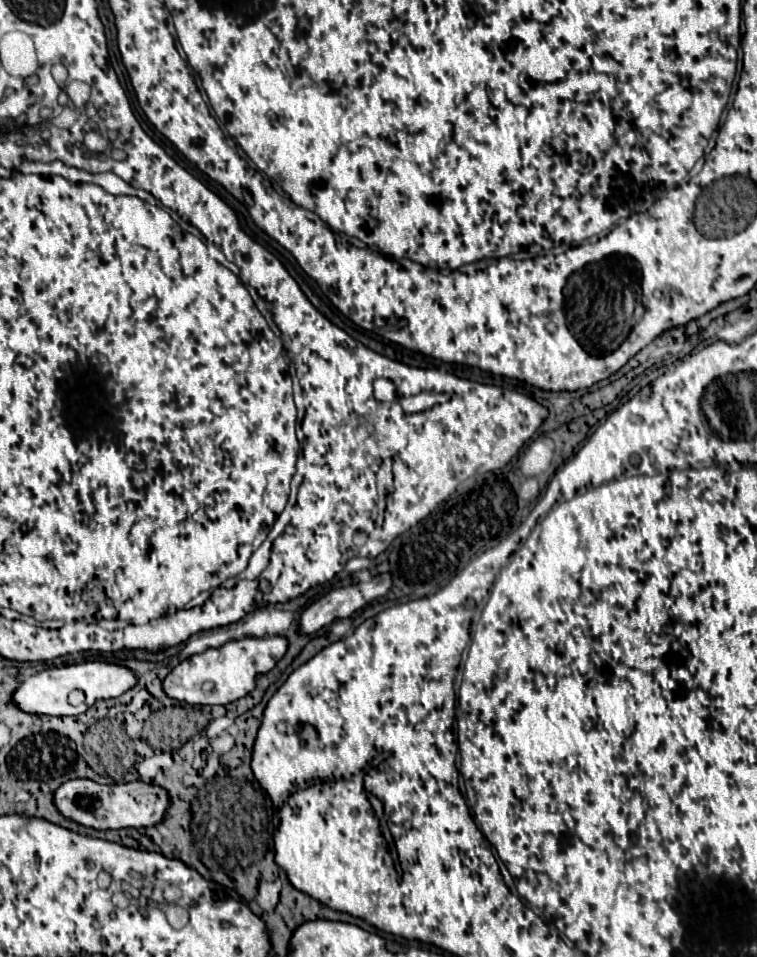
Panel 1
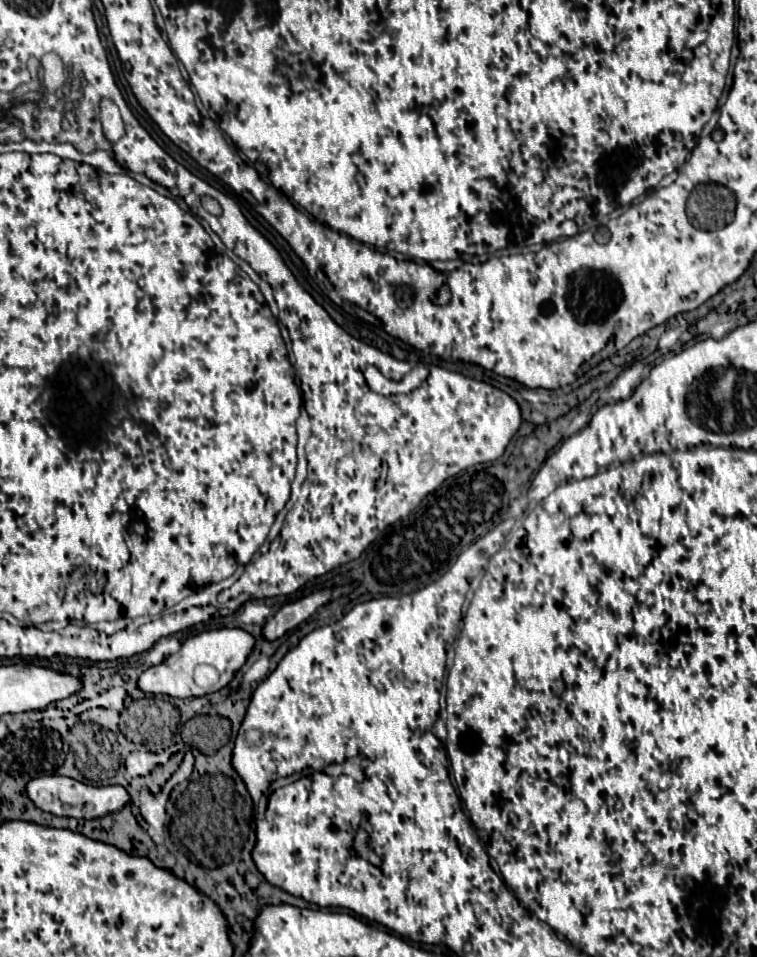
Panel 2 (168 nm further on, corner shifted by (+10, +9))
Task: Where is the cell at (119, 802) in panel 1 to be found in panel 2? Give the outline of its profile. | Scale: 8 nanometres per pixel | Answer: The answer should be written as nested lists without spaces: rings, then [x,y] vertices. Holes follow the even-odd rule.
[[[62,775],[32,779],[26,785],[26,793],[42,811],[48,811],[58,817],[74,817],[74,819],[98,819],[108,813],[122,811],[130,803],[130,793],[122,785],[86,785]]]

